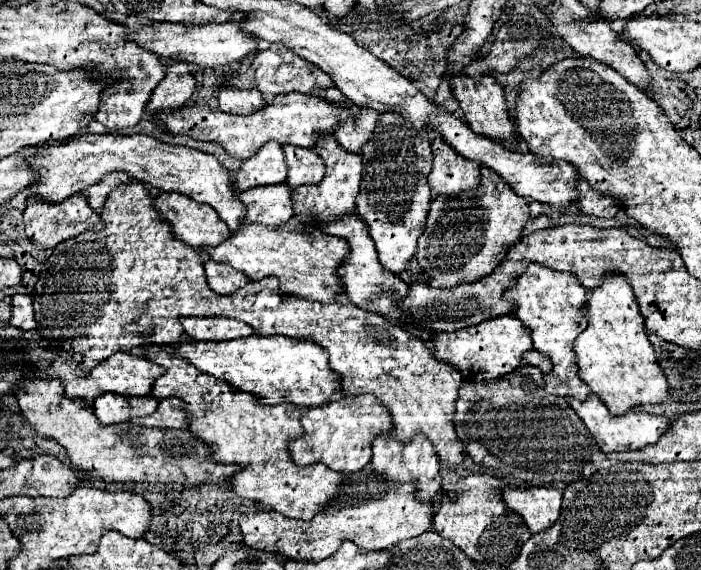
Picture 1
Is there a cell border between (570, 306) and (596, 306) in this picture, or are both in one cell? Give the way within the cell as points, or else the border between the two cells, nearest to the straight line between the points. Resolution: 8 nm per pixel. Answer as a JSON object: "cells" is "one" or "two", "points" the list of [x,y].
{"cells":"two","points":[[589,291],[586,305],[581,309],[581,313],[587,318],[587,326],[576,338],[575,343],[573,343],[577,361]]}

